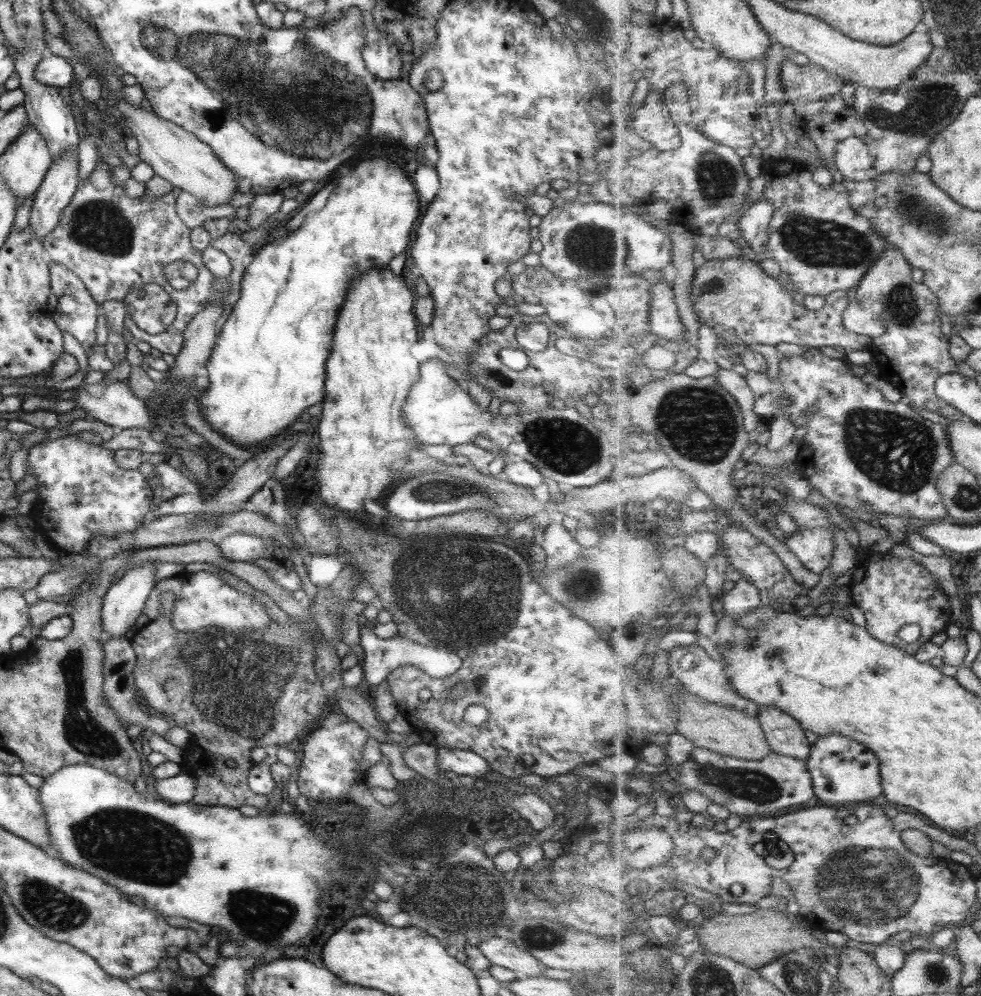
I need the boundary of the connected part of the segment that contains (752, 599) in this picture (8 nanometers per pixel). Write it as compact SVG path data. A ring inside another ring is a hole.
M739 579L724 596L723 609L735 620L762 606L760 590L752 582Z

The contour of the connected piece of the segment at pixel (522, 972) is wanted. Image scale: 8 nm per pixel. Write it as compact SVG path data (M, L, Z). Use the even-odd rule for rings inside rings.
M491 936L487 940L481 940L477 948L492 966L513 971L518 979L541 976L541 972L545 970L545 967L539 965L539 962L528 952L519 950L511 940L505 940L505 938Z

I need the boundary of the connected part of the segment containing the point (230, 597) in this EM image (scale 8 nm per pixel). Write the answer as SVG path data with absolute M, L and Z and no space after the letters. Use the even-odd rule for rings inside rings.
M183 571L173 577L158 580L140 610L141 614L147 616L150 620L157 618L160 614L159 596L161 591L169 591L174 594L174 608L170 609L168 617L172 625L181 632L193 632L204 627L242 632L245 630L261 630L270 625L270 616L265 607L253 595L249 596L237 592L218 574L204 571L197 573Z

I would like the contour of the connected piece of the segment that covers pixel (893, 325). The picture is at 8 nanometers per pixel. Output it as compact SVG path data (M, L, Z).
M894 248L885 249L884 255L865 273L856 290L858 301L880 302L885 309L882 321L886 326L883 336L874 338L870 351L879 364L881 378L897 387L916 406L939 414L949 420L963 420L964 413L945 402L936 393L936 382L940 376L957 373L957 363L949 354L949 336L943 334L939 312L940 297L925 283L915 284L911 278L913 267L907 256Z

